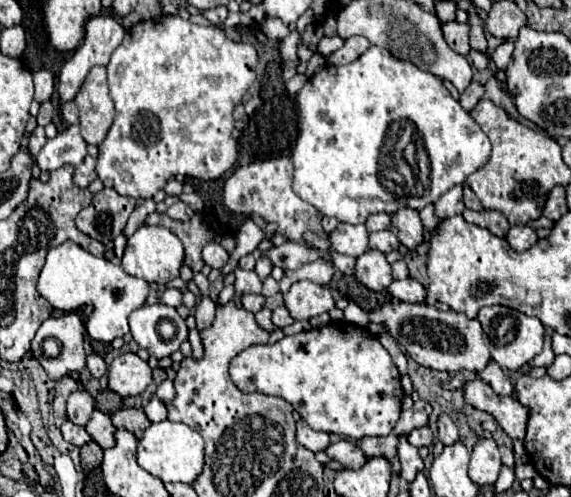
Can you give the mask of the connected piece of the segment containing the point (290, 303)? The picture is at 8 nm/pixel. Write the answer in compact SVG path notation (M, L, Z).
M301 280L295 282L285 294L285 308L289 310L293 320L311 320L313 316L331 312L335 308L335 300L327 286Z

